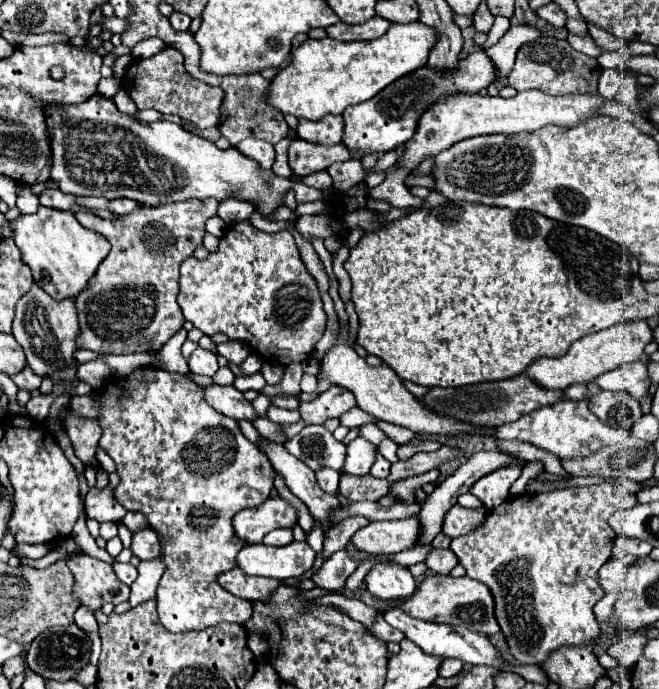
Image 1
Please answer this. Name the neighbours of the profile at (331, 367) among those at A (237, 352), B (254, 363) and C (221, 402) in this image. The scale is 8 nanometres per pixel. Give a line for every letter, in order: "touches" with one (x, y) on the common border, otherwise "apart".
A: apart
B: apart
C: apart

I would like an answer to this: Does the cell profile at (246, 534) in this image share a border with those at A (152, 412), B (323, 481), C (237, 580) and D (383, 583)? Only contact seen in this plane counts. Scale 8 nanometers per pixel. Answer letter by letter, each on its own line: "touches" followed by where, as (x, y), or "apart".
A: touches (241, 510)
B: apart
C: apart
D: apart

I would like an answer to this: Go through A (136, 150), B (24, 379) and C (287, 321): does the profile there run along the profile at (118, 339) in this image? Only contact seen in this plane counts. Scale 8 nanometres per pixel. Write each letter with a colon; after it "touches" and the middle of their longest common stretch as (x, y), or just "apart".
A: touches (189, 198)
B: apart
C: touches (179, 287)

